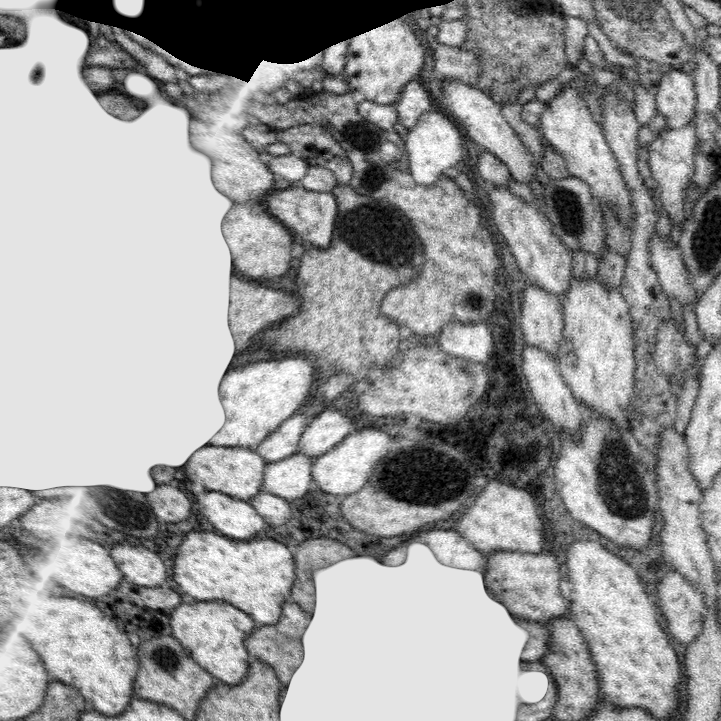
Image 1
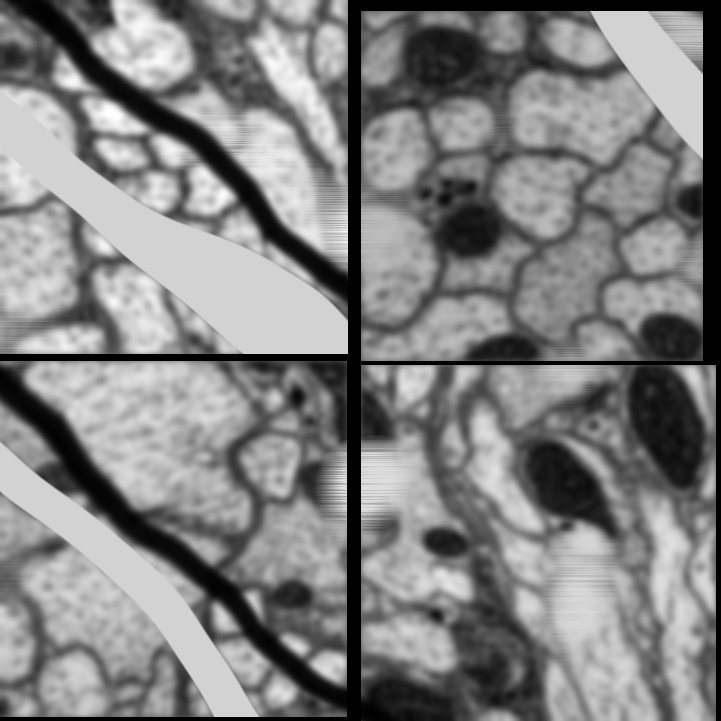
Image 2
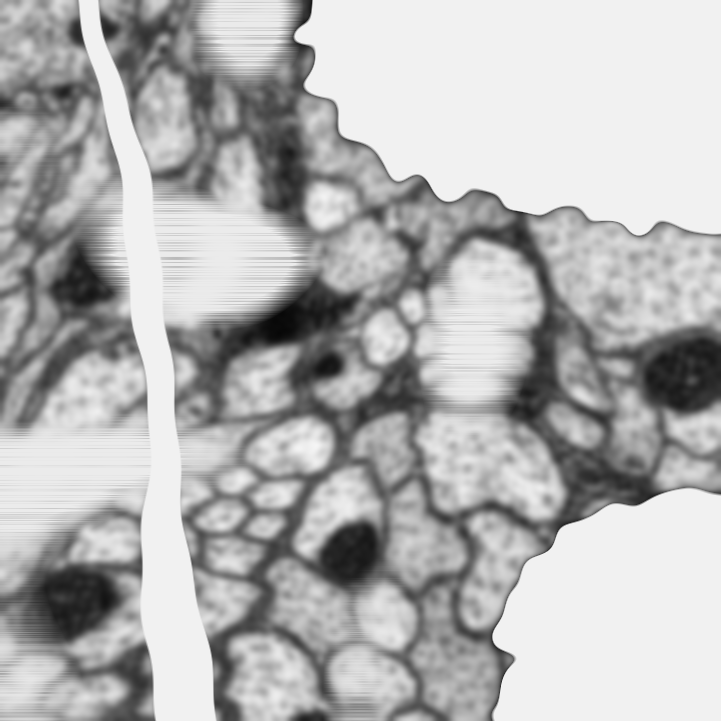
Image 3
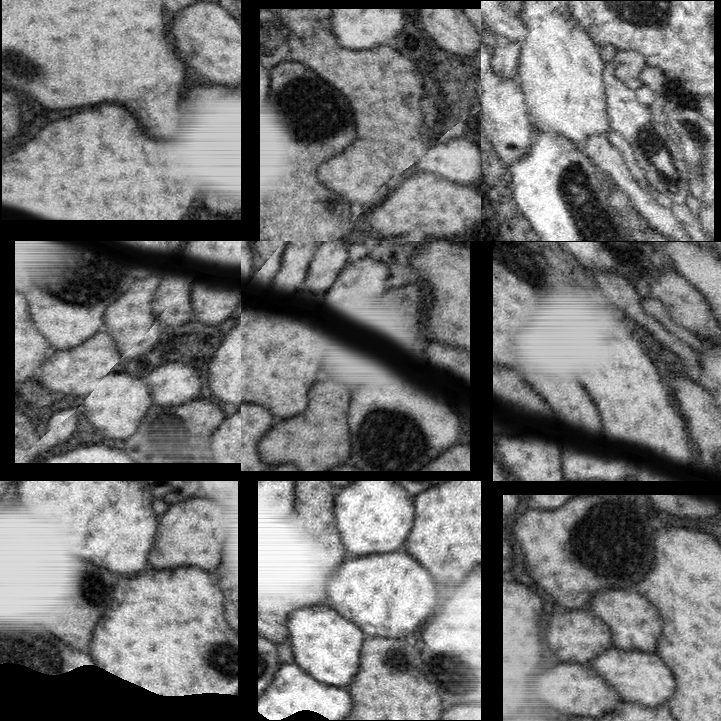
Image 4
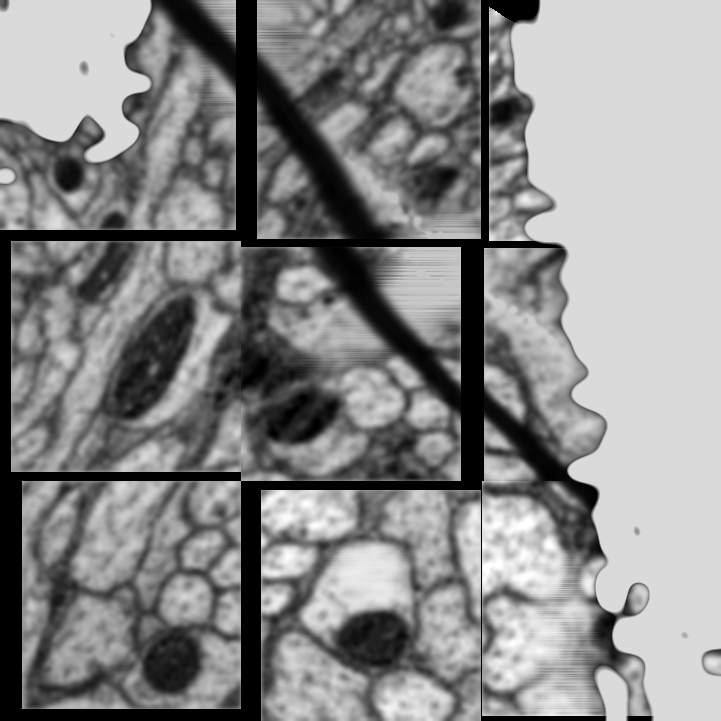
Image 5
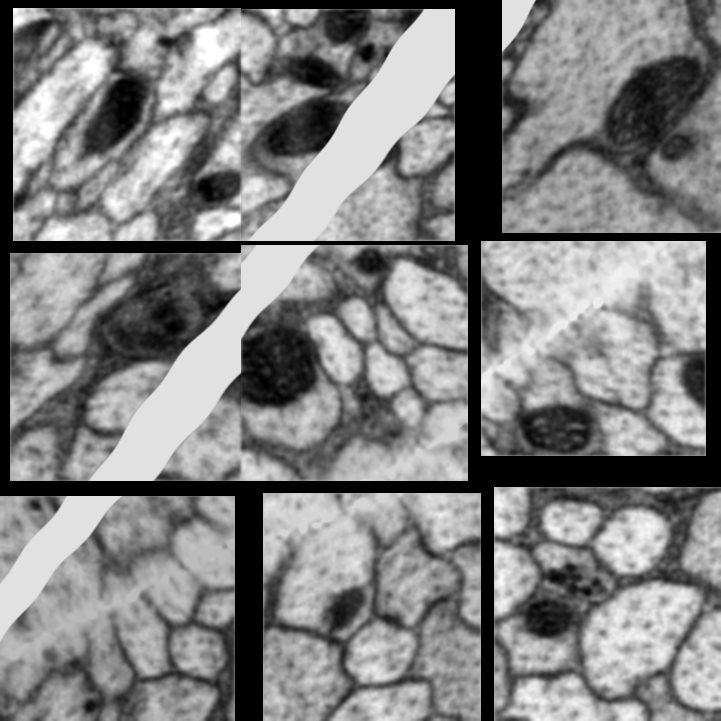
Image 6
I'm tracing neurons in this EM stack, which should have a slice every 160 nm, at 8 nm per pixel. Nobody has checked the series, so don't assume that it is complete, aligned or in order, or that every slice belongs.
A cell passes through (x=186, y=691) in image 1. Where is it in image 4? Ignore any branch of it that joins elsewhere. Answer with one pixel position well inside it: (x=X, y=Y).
(x=208, y=525)

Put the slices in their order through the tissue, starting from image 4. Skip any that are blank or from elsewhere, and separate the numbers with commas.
4, 3, 5, 1, 6, 2

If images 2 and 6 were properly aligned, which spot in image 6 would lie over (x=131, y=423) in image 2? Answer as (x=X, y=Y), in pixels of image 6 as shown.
(x=583, y=53)

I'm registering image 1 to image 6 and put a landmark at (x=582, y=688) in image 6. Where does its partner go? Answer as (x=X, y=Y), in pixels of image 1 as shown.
(x=136, y=719)

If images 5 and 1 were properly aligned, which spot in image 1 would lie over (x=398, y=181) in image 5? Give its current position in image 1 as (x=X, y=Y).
(x=385, y=134)

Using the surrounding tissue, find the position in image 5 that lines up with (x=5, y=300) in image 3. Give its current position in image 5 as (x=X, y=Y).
(x=81, y=387)

